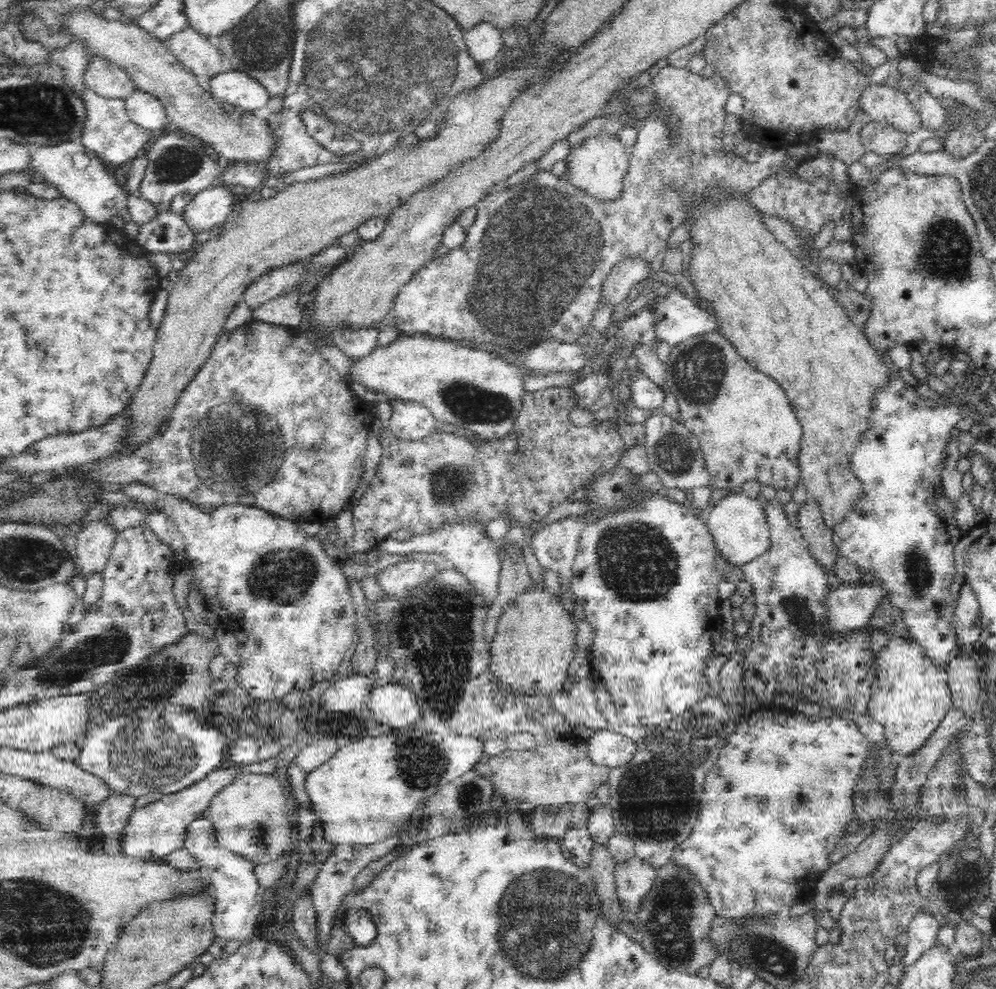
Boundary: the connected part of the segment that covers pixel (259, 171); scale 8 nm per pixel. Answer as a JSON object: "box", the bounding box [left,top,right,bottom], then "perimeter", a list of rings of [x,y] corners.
{"box":[221,162,265,191],"perimeter":[[[230,162],[221,175],[222,183],[232,184],[238,191],[250,191],[264,180],[265,167],[259,163]]]}

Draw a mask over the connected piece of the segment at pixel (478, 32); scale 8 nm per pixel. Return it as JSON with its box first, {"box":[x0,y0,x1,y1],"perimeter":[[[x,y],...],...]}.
{"box":[463,23,502,66],"perimeter":[[[480,23],[476,28],[464,31],[463,37],[477,66],[494,60],[502,48],[501,33],[490,23]]]}

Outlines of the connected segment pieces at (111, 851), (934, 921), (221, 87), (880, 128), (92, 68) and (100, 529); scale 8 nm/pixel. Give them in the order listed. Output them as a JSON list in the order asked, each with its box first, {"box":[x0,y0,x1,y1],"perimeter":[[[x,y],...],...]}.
[{"box":[96,793,135,856],"perimeter":[[[114,793],[96,808],[97,824],[102,830],[104,853],[110,856],[122,854],[123,830],[129,823],[135,797]]]},{"box":[901,911,941,967],"perimeter":[[[918,911],[909,924],[905,955],[901,965],[905,967],[914,964],[924,952],[936,944],[941,922],[930,912]]]},{"box":[204,70,272,112],"perimeter":[[[226,70],[204,80],[211,95],[222,103],[242,110],[267,112],[272,98],[259,80],[241,70]]]},{"box":[861,121,908,155],"perimeter":[[[870,121],[861,128],[861,141],[868,152],[891,155],[902,152],[908,146],[908,132],[896,130],[882,121]]]},{"box":[82,56,136,99],"perimeter":[[[90,56],[82,74],[82,82],[96,94],[106,98],[126,99],[136,90],[136,83],[130,75],[103,56]]]},{"box":[75,519,116,577],"perimeter":[[[106,519],[82,525],[81,531],[76,534],[75,544],[78,574],[89,577],[103,572],[116,534],[114,527]]]}]

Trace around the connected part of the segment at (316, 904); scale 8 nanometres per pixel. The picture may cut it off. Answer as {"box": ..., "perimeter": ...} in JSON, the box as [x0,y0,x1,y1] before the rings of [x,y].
{"box":[311,836,400,948],"perimeter":[[[392,836],[392,838],[385,838],[374,844],[340,844],[340,846],[336,846],[336,850],[334,850],[332,856],[324,863],[318,865],[319,873],[311,885],[311,894],[313,894],[313,907],[317,916],[321,948],[324,948],[324,944],[330,938],[336,910],[338,910],[342,898],[348,892],[352,892],[353,884],[358,874],[370,863],[378,860],[378,858],[391,854],[396,849],[398,842],[400,842],[400,838],[398,836]]]}

